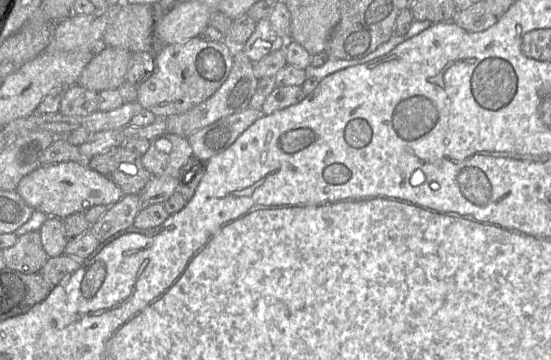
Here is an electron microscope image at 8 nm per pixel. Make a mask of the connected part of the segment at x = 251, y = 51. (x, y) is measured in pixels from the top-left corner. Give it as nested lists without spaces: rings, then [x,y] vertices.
[[[263,18],[256,22],[253,33],[239,48],[254,63],[269,53],[283,49],[287,41],[276,33],[268,18]]]

